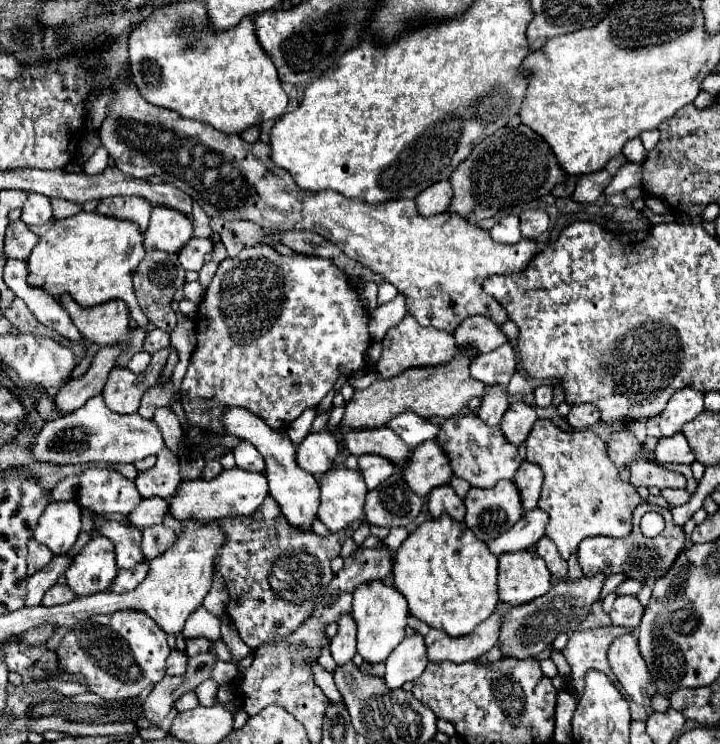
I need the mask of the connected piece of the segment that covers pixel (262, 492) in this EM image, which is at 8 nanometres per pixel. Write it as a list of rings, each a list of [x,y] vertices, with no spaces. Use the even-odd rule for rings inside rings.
[[[239,467],[225,469],[217,477],[209,481],[187,481],[177,487],[177,493],[169,499],[169,513],[183,521],[185,517],[197,517],[199,521],[211,521],[211,519],[223,519],[223,517],[237,517],[237,515],[249,515],[255,513],[265,497],[269,495],[267,477],[265,473],[253,473],[243,471]]]

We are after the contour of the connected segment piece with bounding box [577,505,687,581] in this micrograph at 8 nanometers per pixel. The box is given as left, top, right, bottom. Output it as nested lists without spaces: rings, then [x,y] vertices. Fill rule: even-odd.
[[[643,505],[643,507],[637,507],[637,511],[633,513],[632,518],[633,528],[629,537],[623,537],[623,539],[613,539],[613,537],[603,537],[603,535],[597,535],[597,537],[587,537],[579,543],[579,563],[581,563],[581,569],[585,575],[593,575],[593,573],[599,573],[599,571],[605,571],[607,575],[613,575],[613,573],[625,573],[629,579],[639,579],[639,581],[647,581],[647,579],[657,579],[661,577],[675,561],[677,553],[683,551],[687,545],[685,545],[685,533],[681,527],[677,527],[673,521],[671,521],[671,513],[669,509],[663,509],[663,507],[651,507],[651,505]],[[645,511],[657,511],[665,517],[665,529],[661,535],[653,537],[653,539],[647,539],[641,535],[639,531],[639,519],[645,515]]]

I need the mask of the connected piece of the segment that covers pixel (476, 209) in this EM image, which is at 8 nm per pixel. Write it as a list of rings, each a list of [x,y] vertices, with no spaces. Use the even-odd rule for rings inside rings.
[[[525,125],[501,127],[489,139],[481,141],[481,145],[477,145],[473,153],[453,171],[449,181],[455,197],[449,211],[479,223],[495,213],[507,213],[511,207],[521,207],[549,195],[557,183],[565,181],[565,177],[565,171],[543,137]]]

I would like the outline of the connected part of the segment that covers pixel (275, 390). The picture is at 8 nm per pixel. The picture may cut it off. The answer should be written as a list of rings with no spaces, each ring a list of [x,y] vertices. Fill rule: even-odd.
[[[267,245],[249,247],[249,249],[243,249],[239,253],[239,257],[223,259],[215,277],[213,277],[213,281],[211,281],[211,285],[205,291],[205,297],[203,297],[201,305],[199,305],[199,319],[197,319],[197,327],[195,327],[197,329],[197,347],[191,355],[191,363],[187,367],[183,383],[181,383],[181,403],[183,403],[183,409],[187,413],[189,425],[199,425],[201,429],[205,429],[213,435],[223,435],[223,427],[221,427],[221,421],[219,421],[221,419],[221,409],[223,407],[245,407],[251,413],[257,413],[257,417],[261,417],[271,429],[285,429],[287,425],[283,425],[283,423],[291,423],[305,409],[317,407],[321,403],[321,399],[333,389],[333,385],[337,383],[341,373],[353,375],[361,369],[367,369],[365,351],[371,345],[367,323],[369,323],[369,311],[359,297],[359,289],[353,287],[353,283],[345,277],[345,273],[341,273],[329,259],[315,257],[315,255],[301,255],[301,253],[285,257],[285,255],[277,253],[275,249],[271,249]]]

